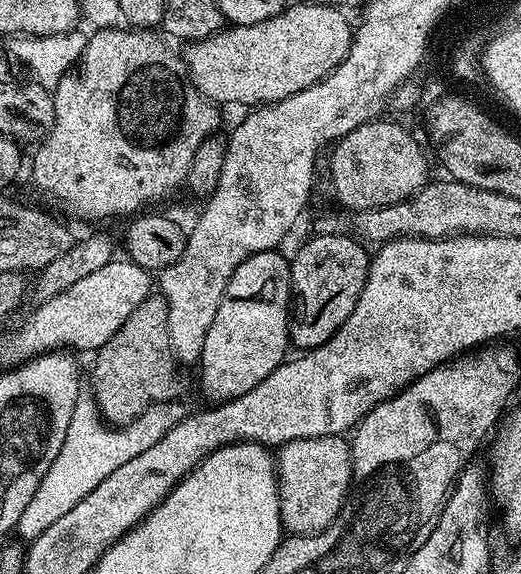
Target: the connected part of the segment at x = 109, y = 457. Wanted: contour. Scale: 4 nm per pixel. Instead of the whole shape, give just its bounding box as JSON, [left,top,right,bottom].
[16,396,188,542]

